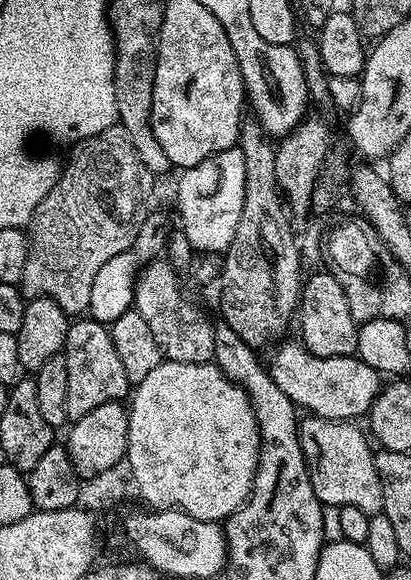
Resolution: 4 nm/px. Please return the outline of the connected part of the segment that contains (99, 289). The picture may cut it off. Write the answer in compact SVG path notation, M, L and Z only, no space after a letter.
M148 211L141 222L141 230L137 234L134 245L127 248L117 258L109 258L101 270L97 270L97 278L93 278L93 290L89 293L87 312L90 319L98 324L111 325L114 320L121 318L135 302L135 278L140 268L149 261L156 259L167 247L167 237L171 235L172 225L167 225L167 216L163 212Z

